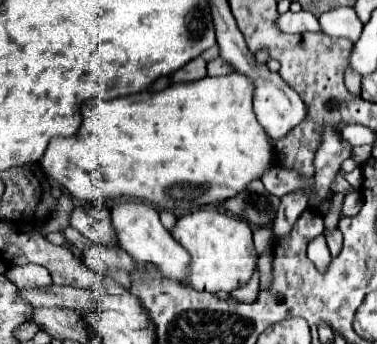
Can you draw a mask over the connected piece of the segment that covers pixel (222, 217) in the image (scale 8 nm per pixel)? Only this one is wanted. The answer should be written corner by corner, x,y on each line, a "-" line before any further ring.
195,211
181,217
173,229
173,237
187,249
191,255
189,265
189,283
197,291
235,291
237,287
245,285
251,275
255,273
257,265
257,251
253,247
251,227
247,221
221,213
221,211

